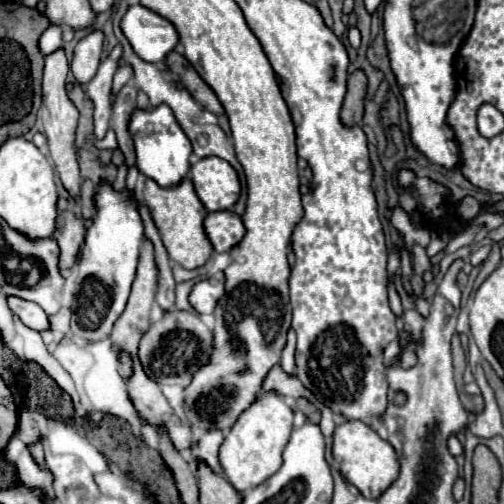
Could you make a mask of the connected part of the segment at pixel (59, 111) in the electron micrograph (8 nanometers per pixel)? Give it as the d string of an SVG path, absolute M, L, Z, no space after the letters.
M57 50L45 58L45 74L43 74L43 104L39 108L39 118L43 120L43 132L47 136L49 154L53 160L53 166L59 174L59 180L63 188L71 194L75 202L79 202L79 188L81 188L81 176L79 176L79 162L75 154L75 128L79 112L73 106L73 102L67 98L65 90L65 78L69 74L69 62L65 58L63 50Z

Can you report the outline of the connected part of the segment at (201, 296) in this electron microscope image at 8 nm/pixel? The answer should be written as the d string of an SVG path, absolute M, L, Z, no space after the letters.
M217 272L215 276L199 282L189 300L191 300L191 306L199 312L199 314L213 314L219 298L223 298L225 294L225 274L223 272Z

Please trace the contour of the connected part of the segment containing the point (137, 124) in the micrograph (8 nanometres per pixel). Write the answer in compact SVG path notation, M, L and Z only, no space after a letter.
M161 104L153 110L135 110L131 116L129 132L135 140L135 152L137 152L137 168L151 180L155 180L159 186L169 188L177 186L189 172L189 156L193 152L189 138L181 130L179 122L175 120L169 106Z

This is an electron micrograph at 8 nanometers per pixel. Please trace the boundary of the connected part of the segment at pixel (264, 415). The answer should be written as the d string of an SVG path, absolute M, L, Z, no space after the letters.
M261 392L255 402L239 414L237 422L231 426L225 442L219 450L219 460L227 480L239 490L247 492L273 476L283 464L283 450L289 442L293 430L293 410L277 392Z

